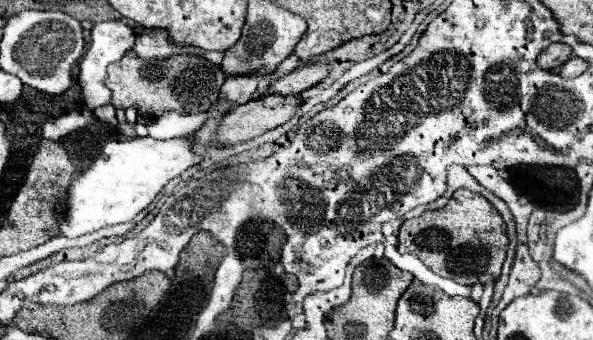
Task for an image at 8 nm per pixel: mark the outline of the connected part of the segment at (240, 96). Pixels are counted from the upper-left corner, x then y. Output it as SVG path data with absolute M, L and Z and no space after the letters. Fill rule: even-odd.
M265 74L227 78L225 84L221 86L219 100L231 102L231 104L245 104L245 102L253 100L253 94L255 94L255 90L257 90L257 84L259 84L259 80L261 80L263 76L265 76Z

